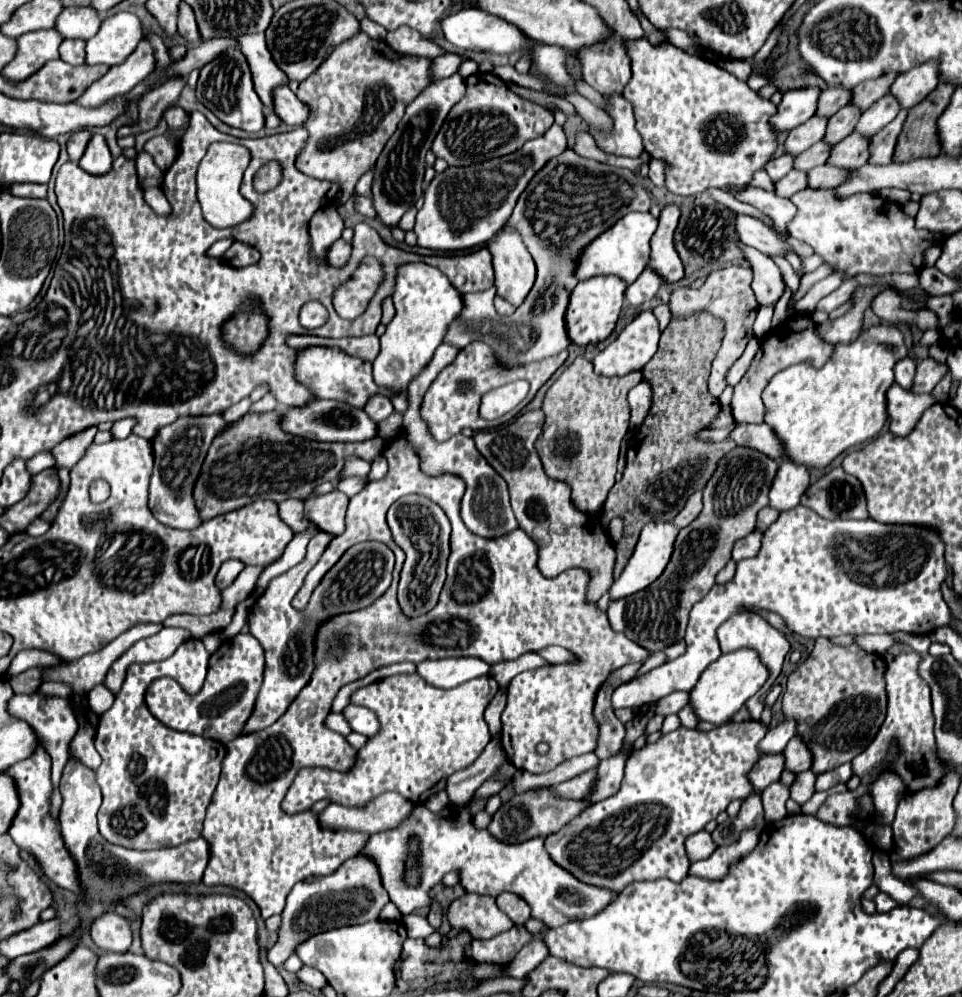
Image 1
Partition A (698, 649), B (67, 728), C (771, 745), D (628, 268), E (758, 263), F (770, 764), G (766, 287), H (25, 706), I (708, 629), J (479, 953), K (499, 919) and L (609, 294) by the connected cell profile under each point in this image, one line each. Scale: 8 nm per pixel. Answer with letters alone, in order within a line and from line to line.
A I
B H
C
D
E G
F
J
K
L

